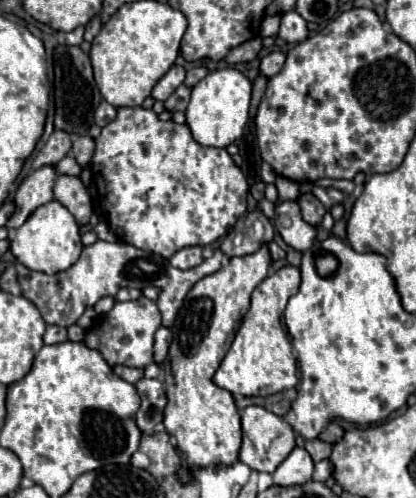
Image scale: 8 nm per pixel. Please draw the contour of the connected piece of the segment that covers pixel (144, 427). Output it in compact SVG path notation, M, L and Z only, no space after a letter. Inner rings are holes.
M140 379L136 383L136 391L140 395L140 409L136 413L138 429L144 435L154 435L154 427L164 419L166 393L160 379Z

